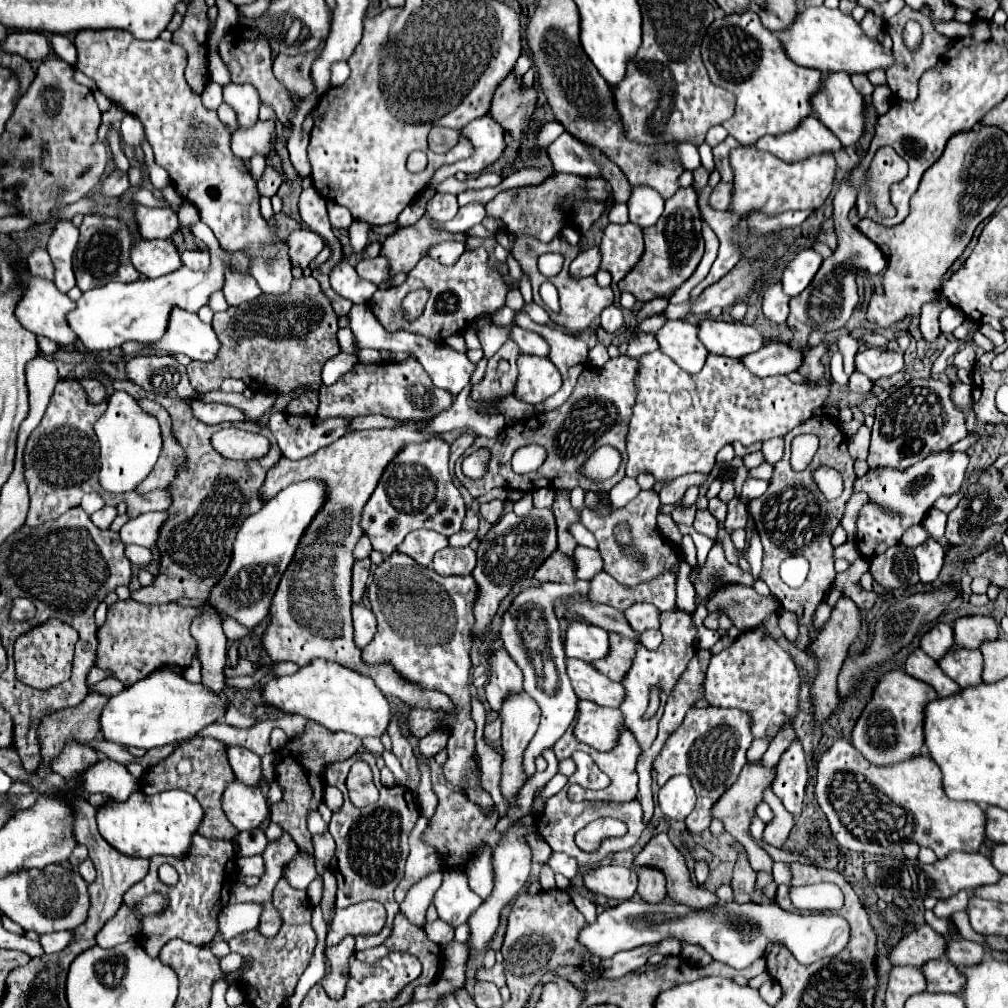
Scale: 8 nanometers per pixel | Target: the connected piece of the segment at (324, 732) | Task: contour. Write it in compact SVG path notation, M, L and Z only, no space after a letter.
M309 722L303 738L291 740L289 746L285 746L283 750L277 752L277 766L275 766L277 782L285 788L285 796L277 804L277 810L271 810L271 820L281 824L281 828L293 836L299 850L313 854L311 834L307 830L305 818L307 818L307 812L315 810L317 804L323 800L323 780L321 780L323 768L335 760L345 760L345 758L353 756L359 748L361 748L359 736L353 736L347 732L333 734L327 728L323 728L315 722Z

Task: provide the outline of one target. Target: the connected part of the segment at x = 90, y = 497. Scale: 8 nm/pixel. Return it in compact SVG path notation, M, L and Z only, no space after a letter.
M91 492L91 494L85 494L83 496L83 502L81 502L81 508L87 512L87 514L93 514L93 512L97 512L97 510L101 510L105 504L103 504L103 498L99 496L99 494L95 494L95 492Z

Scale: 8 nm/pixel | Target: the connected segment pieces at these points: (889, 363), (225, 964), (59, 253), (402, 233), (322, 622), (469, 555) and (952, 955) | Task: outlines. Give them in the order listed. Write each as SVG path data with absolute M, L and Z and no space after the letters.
M881 348L863 350L855 354L855 370L875 382L883 376L891 376L903 370L903 354L895 350L881 350Z
M230 953L224 958L220 959L220 968L225 974L239 969L242 966L243 957L236 953Z
M59 220L47 244L47 252L55 266L53 282L61 292L69 292L75 286L73 252L77 246L77 238L79 238L79 230L73 226L73 222Z
M421 218L417 224L399 228L395 234L387 236L381 246L381 256L389 260L389 278L379 284L379 288L391 288L391 278L409 272L423 256L427 256L429 248L435 244L457 240L465 242L465 234L447 234L447 232L435 232L431 224L427 224L427 218Z
M415 424L399 426L399 428L383 428L383 430L359 430L349 432L347 436L335 440L331 446L317 450L315 454L289 460L281 458L265 478L265 484L259 490L263 502L269 502L277 492L287 488L293 482L303 480L325 480L327 484L327 500L317 512L317 516L307 526L305 534L299 540L297 552L283 574L279 588L273 596L271 604L271 620L267 630L261 636L261 646L269 654L271 660L291 660L297 666L307 664L313 658L333 660L341 666L347 666L355 672L367 674L375 680L379 690L385 696L397 696L409 706L433 708L433 710L451 710L451 700L443 692L421 690L399 678L399 674L387 666L371 666L361 660L361 650L353 644L353 626L351 626L351 576L355 564L355 544L361 538L361 514L363 506L371 498L383 468L391 462L391 456L399 452L399 448L407 440L425 440L429 436L421 436L415 432Z
M447 546L439 550L433 558L433 570L447 576L467 576L475 568L475 552L469 546L453 548Z
M947 940L945 946L945 956L957 966L971 966L977 964L979 960L983 960L983 948L971 940Z

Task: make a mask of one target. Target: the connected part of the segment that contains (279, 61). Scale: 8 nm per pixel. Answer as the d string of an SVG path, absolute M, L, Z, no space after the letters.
M308 52L297 56L278 55L273 60L273 74L283 84L283 88L289 92L289 96L295 102L305 100L311 96L311 64L319 54Z

